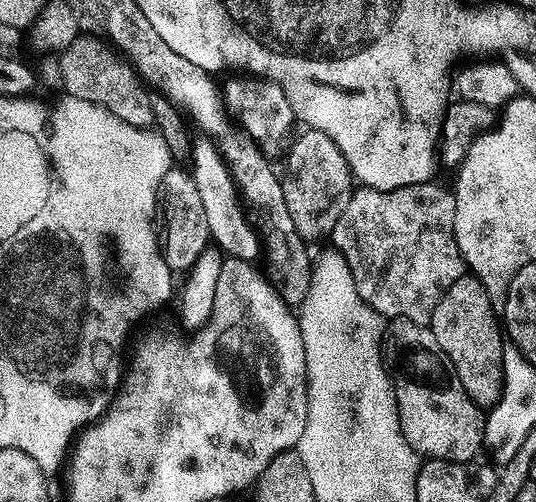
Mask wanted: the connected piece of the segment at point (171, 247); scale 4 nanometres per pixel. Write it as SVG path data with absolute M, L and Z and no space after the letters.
M171 167L163 175L161 188L157 190L159 202L159 244L161 257L167 263L167 267L174 271L187 271L199 257L202 250L207 247L210 240L208 227L205 225L203 202L199 197L199 191L192 176L188 172L183 173L179 167Z

